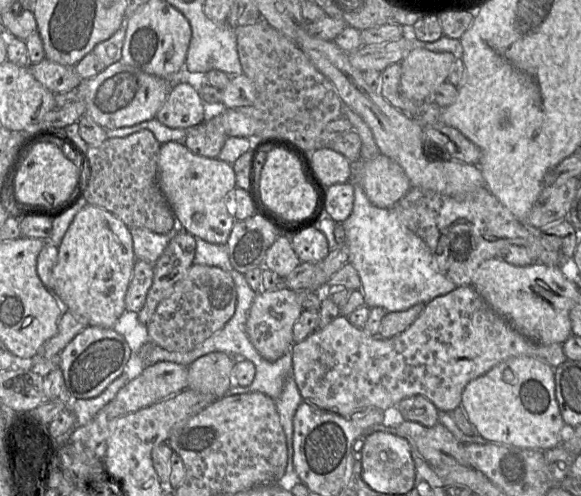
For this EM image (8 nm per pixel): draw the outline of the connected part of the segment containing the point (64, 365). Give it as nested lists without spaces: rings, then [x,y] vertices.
[[[87,326],[59,353],[58,366],[73,399],[91,399],[119,377],[131,356],[125,338],[112,328]]]

